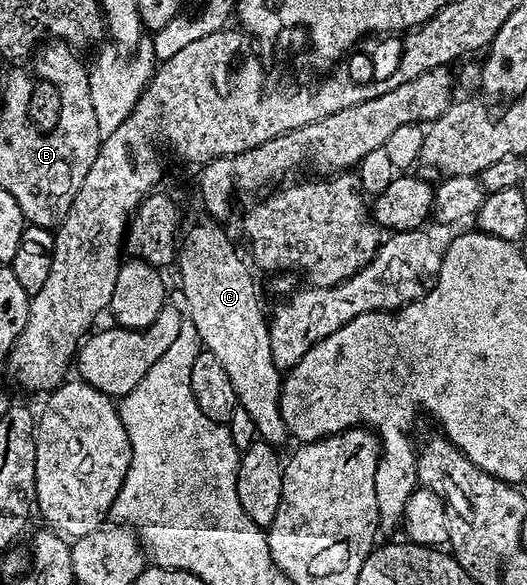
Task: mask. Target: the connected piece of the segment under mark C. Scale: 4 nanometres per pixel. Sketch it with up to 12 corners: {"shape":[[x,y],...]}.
{"shape":[[224,226],[179,247],[184,310],[258,436],[287,439],[283,371]]}

